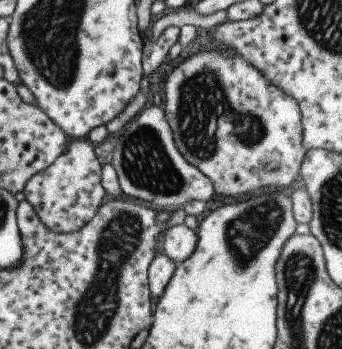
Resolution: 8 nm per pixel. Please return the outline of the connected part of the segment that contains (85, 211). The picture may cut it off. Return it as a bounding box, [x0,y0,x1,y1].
[24,138,109,235]

